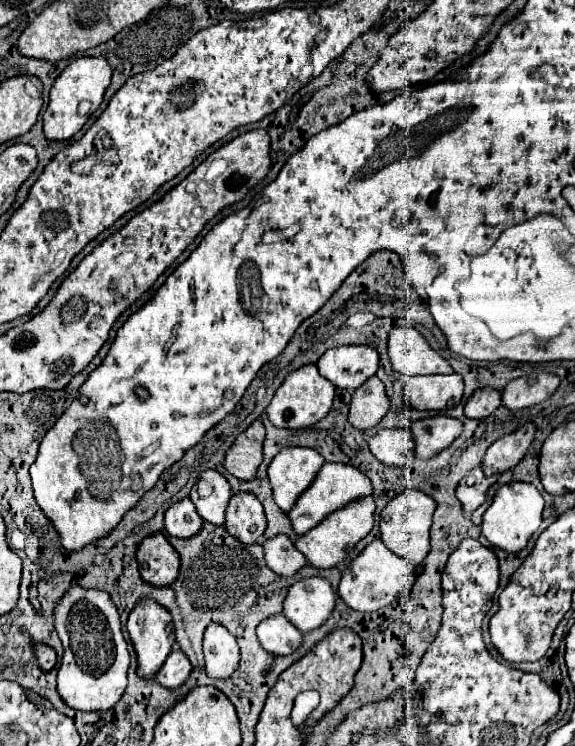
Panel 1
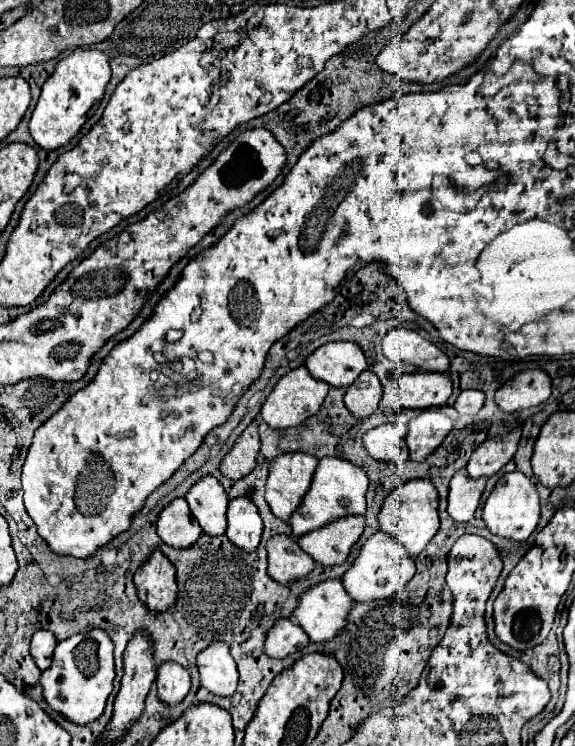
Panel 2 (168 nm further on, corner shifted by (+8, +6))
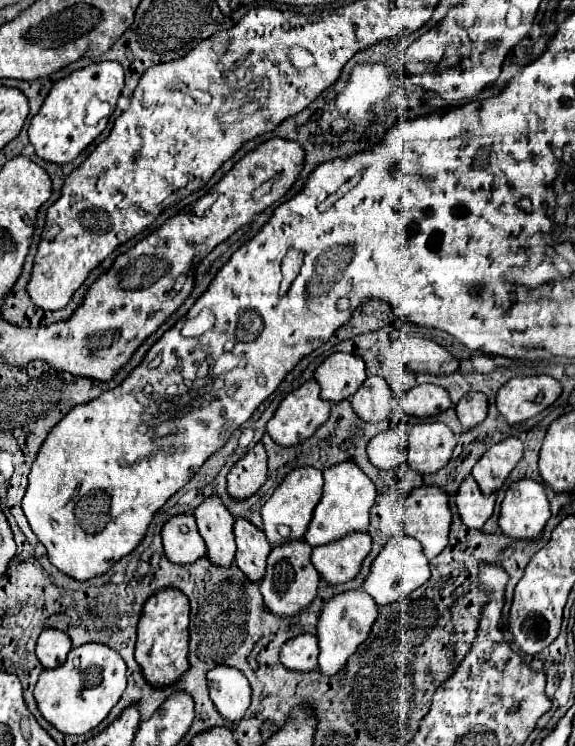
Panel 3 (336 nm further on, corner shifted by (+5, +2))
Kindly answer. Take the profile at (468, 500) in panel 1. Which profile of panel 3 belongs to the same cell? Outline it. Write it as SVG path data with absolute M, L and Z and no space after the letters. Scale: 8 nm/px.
M469 475L455 493L455 505L459 509L461 521L469 529L481 529L493 513L495 495L483 495L479 485L475 485L475 479Z

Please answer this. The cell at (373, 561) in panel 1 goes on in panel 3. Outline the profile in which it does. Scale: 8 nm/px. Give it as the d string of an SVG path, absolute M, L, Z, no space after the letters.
M399 533L399 535L389 537L387 543L383 545L381 553L375 557L371 571L369 571L367 579L363 581L363 591L369 593L377 605L387 605L387 603L395 603L395 601L407 597L411 591L415 591L427 579L429 579L429 561L427 561L427 557L423 557L419 541L413 537L407 537L405 533Z

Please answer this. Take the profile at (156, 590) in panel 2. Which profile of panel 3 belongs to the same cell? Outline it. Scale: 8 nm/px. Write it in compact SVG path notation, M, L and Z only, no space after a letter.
M175 587L159 589L151 595L141 611L141 619L137 625L137 647L135 659L143 669L145 679L155 685L171 685L175 683L181 673L189 669L187 663L187 643L189 643L189 599Z

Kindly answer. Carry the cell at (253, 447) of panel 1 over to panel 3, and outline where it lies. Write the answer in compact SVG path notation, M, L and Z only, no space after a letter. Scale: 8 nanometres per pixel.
M259 441L253 449L241 457L227 475L227 491L235 499L247 499L267 479L267 457L265 447Z

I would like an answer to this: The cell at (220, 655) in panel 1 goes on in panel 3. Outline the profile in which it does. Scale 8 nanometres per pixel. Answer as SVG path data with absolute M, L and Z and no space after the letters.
M217 665L207 673L207 681L217 711L229 721L239 721L251 699L247 677L235 667Z

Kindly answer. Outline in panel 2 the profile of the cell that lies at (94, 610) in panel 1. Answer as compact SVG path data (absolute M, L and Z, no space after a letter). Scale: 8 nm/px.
M92 629L86 633L78 633L60 641L52 665L42 671L40 685L44 701L60 713L64 719L76 725L88 725L96 721L106 707L106 699L114 687L114 643L102 629Z

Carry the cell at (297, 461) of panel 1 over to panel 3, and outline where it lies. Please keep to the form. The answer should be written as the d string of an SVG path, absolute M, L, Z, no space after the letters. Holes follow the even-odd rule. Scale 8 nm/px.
M301 467L301 469L291 471L281 481L281 485L275 489L275 493L269 497L269 501L261 509L261 517L263 517L263 525L265 525L263 531L265 531L267 539L269 539L269 543L271 545L285 543L287 541L287 529L289 529L289 539L291 541L301 539L305 535L305 531L307 531L307 525L311 521L313 509L321 499L321 493L323 493L323 477L321 477L319 469ZM281 529L285 531L285 535L281 533Z

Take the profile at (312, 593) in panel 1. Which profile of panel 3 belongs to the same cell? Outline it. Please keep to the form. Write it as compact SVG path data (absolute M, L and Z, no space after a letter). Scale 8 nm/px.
M363 589L337 593L323 603L317 621L317 639L319 639L319 669L325 675L335 675L339 669L343 669L347 657L351 657L357 645L367 639L367 633L375 617L377 617L377 605Z

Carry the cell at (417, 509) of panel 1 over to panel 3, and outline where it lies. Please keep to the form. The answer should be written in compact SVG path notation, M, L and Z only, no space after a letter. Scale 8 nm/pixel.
M437 485L417 487L403 499L403 531L421 543L427 559L439 555L447 545L451 525L447 499L447 493Z

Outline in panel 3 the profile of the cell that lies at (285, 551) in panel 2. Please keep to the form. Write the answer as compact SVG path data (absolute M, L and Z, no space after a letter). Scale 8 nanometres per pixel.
M287 541L271 549L267 559L267 571L265 571L265 577L261 579L261 593L271 613L289 617L305 609L315 599L319 581L321 581L321 575L311 563L311 547L305 541Z

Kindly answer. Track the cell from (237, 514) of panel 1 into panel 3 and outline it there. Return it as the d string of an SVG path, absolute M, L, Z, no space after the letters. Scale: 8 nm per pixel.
M239 517L235 519L235 543L237 543L237 555L235 555L237 567L251 581L259 581L265 573L265 561L271 551L265 533L257 529L251 521Z

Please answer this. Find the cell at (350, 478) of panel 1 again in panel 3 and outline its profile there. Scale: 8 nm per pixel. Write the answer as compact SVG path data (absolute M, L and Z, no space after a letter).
M345 461L345 463L325 469L323 479L325 479L325 491L313 511L313 519L305 533L305 541L311 547L337 541L351 531L367 531L369 529L369 509L373 507L375 493L377 493L373 481L353 461Z

